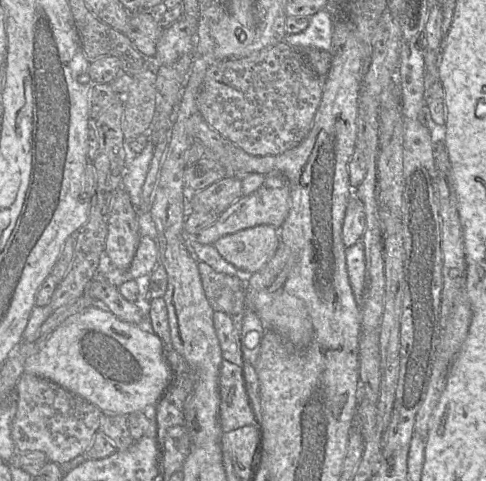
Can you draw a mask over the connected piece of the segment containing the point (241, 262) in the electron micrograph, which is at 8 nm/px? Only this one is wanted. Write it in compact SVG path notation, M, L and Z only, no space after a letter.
M258 225L223 236L212 245L244 277L259 271L274 256L279 244L277 229Z

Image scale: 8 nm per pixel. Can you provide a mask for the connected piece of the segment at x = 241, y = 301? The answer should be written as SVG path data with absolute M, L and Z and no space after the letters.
M197 262L202 286L214 311L229 316L235 329L240 333L245 314L245 281L237 275L216 272L208 264Z

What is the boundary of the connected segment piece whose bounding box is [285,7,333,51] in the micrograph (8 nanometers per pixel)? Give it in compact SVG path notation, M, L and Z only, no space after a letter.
M330 7L318 11L310 17L308 27L297 34L287 34L285 42L298 47L315 47L332 51L333 16Z

